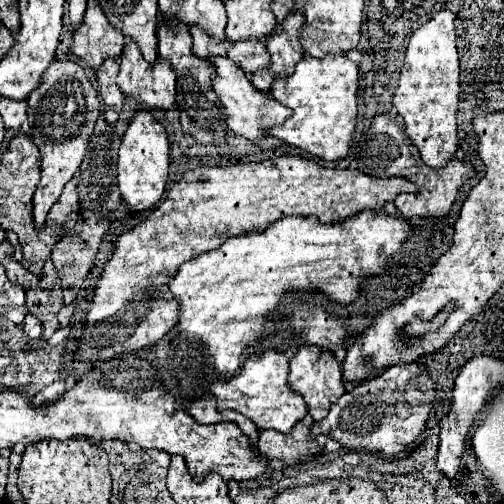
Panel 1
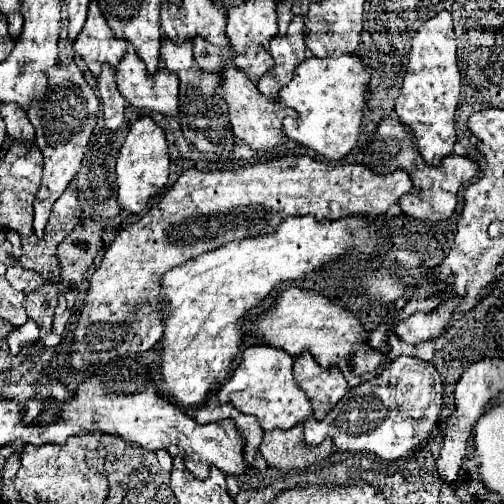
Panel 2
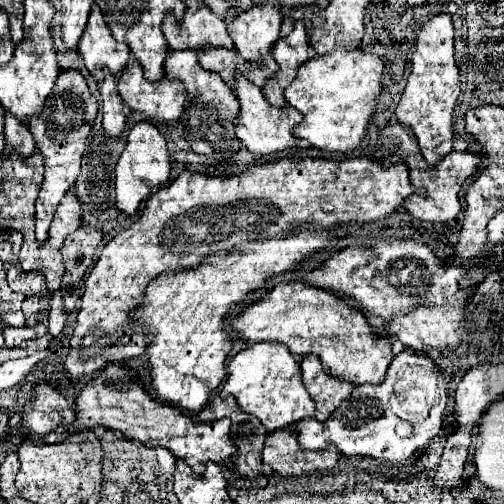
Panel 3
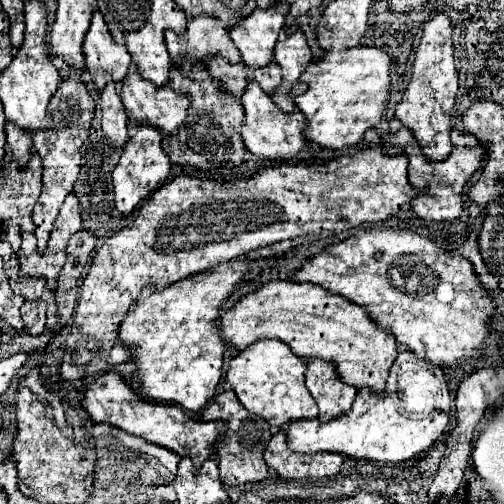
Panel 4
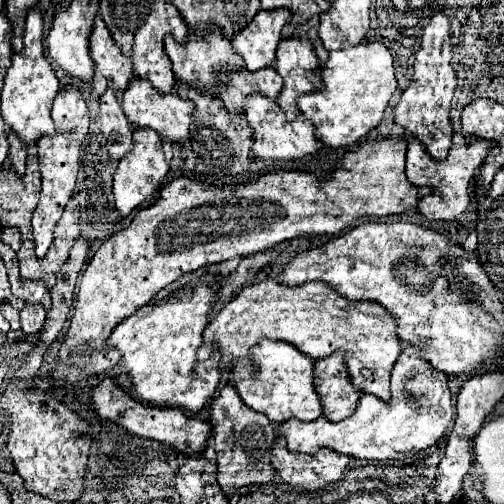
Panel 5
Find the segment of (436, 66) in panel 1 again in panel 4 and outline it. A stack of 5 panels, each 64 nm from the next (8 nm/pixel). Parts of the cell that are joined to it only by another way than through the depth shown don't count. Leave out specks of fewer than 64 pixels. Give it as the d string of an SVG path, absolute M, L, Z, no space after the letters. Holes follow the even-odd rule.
M436 14L432 20L424 24L424 34L414 58L412 80L396 104L396 118L406 126L414 138L418 140L422 152L428 160L444 160L450 150L450 110L454 106L454 98L458 92L458 72L454 68L452 58L452 26L446 14Z

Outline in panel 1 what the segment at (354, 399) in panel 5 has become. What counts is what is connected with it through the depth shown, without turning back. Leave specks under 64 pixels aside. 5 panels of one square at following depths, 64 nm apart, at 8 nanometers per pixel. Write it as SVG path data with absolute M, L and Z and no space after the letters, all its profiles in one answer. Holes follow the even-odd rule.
M302 346L290 360L288 384L304 396L308 404L308 412L314 420L322 420L328 414L330 406L344 394L342 370L340 370L338 360L332 354L320 354L318 348L310 348L310 346Z

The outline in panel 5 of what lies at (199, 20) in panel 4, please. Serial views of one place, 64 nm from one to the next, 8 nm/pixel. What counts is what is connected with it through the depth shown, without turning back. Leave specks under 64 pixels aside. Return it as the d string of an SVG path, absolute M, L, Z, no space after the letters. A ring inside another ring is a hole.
M190 32L186 46L176 44L172 36L164 38L166 54L172 60L174 76L178 82L186 82L190 88L198 92L206 92L208 96L220 96L220 90L226 90L230 76L242 68L240 56L234 52L228 38L224 38L220 32L210 32L206 36L196 36Z

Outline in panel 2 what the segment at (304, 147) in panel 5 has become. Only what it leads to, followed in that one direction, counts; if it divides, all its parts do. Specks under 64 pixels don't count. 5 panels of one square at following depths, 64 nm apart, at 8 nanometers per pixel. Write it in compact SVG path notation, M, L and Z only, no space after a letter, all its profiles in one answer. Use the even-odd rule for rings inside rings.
M228 66L226 72L224 72L224 80L222 80L222 86L218 90L224 100L228 102L228 112L230 112L230 124L232 124L232 130L238 138L242 138L252 150L272 150L276 146L280 146L282 142L286 142L286 136L282 132L282 120L286 116L290 118L296 118L296 110L292 108L284 108L280 106L278 102L270 102L266 100L260 90L256 88L256 84L252 84L244 74L242 70L234 68L234 66Z

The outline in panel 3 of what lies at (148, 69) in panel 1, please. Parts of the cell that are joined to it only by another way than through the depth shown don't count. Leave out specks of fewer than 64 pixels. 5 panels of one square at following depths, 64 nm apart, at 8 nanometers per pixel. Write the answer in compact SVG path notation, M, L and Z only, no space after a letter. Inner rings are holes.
M130 58L128 66L124 68L122 76L118 78L118 92L132 112L142 114L148 120L156 120L156 122L164 122L166 126L172 126L184 114L184 102L186 102L184 84L178 80L168 80L168 78L164 78L160 82L150 82L144 78L142 66L132 58Z

